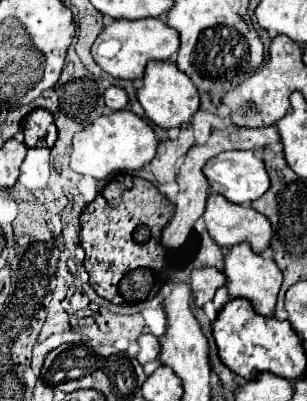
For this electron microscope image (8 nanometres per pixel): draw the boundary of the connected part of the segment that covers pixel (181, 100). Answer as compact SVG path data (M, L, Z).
M150 61L146 65L146 73L144 73L142 81L144 81L144 85L142 85L142 89L138 89L138 101L144 107L144 111L152 123L156 123L162 129L184 127L184 125L192 123L194 113L200 109L200 95L186 73L182 73L170 61Z

